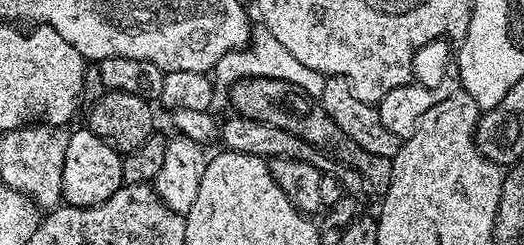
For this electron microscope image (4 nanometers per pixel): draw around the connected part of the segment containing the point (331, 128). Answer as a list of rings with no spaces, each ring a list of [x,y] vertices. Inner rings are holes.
[[[244,77],[241,81],[233,82],[229,86],[230,105],[239,117],[256,119],[269,126],[279,127],[282,131],[291,132],[297,138],[311,143],[314,149],[318,149],[328,157],[333,158],[337,164],[345,164],[360,171],[365,179],[367,188],[377,195],[384,195],[391,185],[393,162],[391,158],[369,154],[362,147],[353,143],[344,135],[344,131],[332,122],[328,113],[324,111],[321,102],[315,97],[310,97],[295,84],[286,80],[268,79],[267,77]]]

